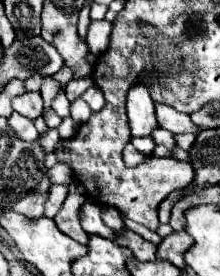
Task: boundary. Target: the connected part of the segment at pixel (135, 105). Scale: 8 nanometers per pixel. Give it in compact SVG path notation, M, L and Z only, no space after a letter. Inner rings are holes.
M137 81L127 93L127 117L133 137L145 137L157 127L153 101L149 95L149 85Z

